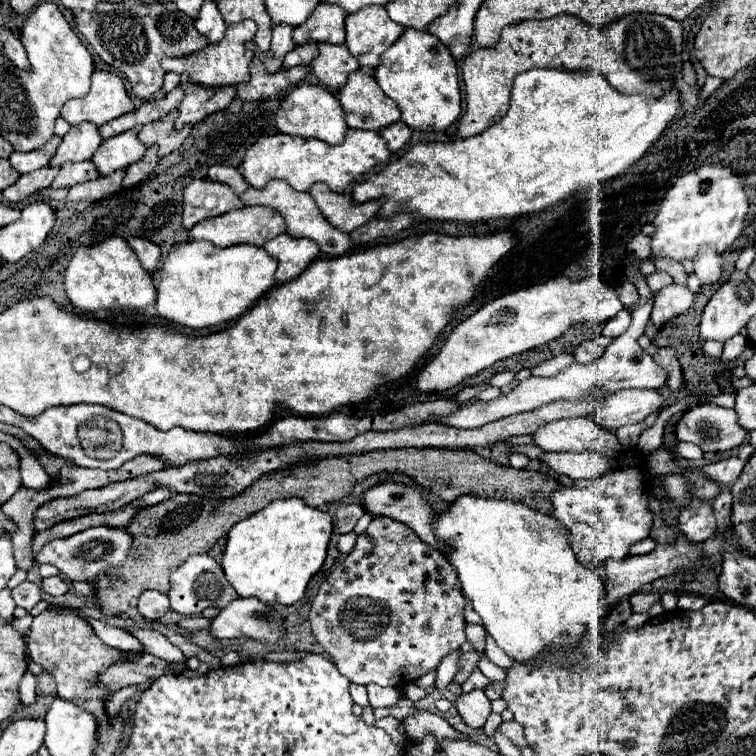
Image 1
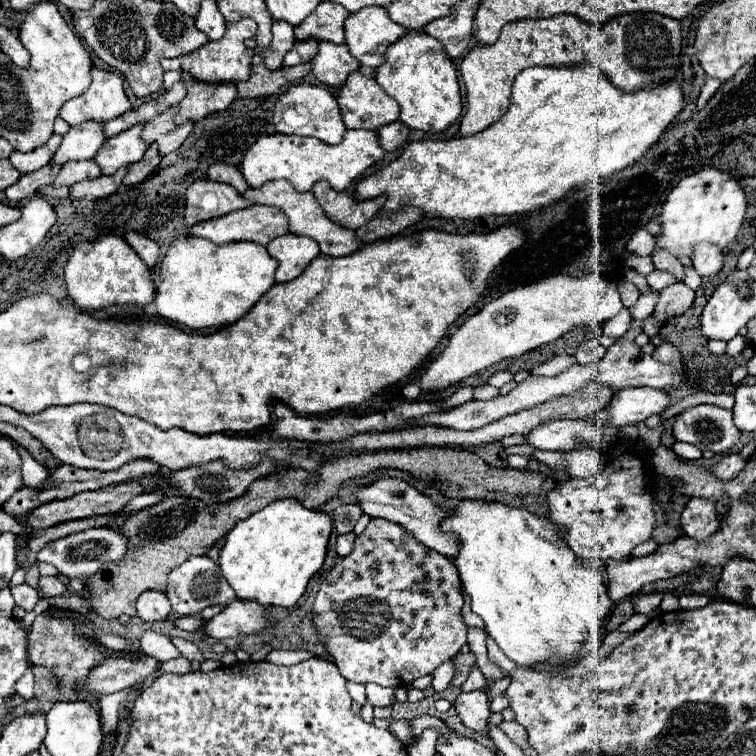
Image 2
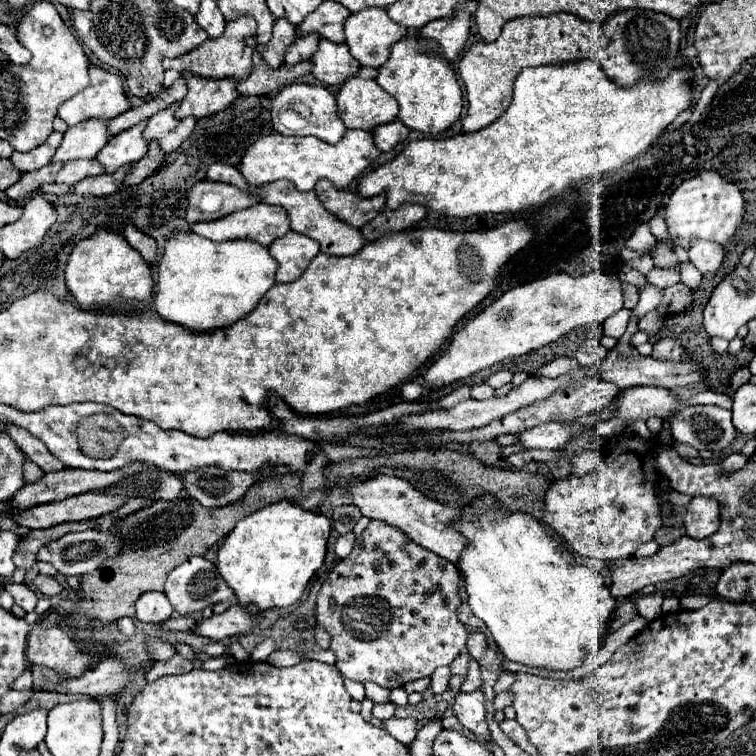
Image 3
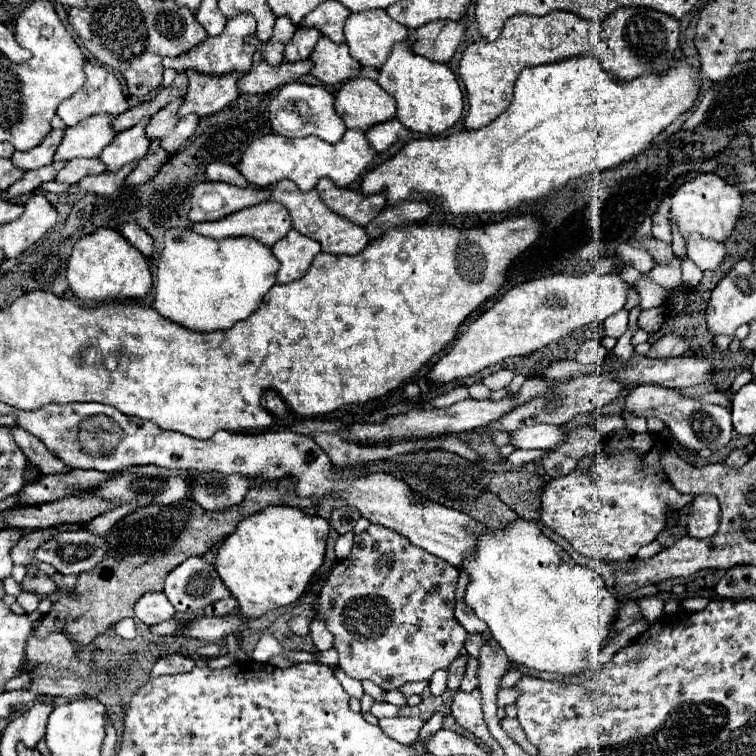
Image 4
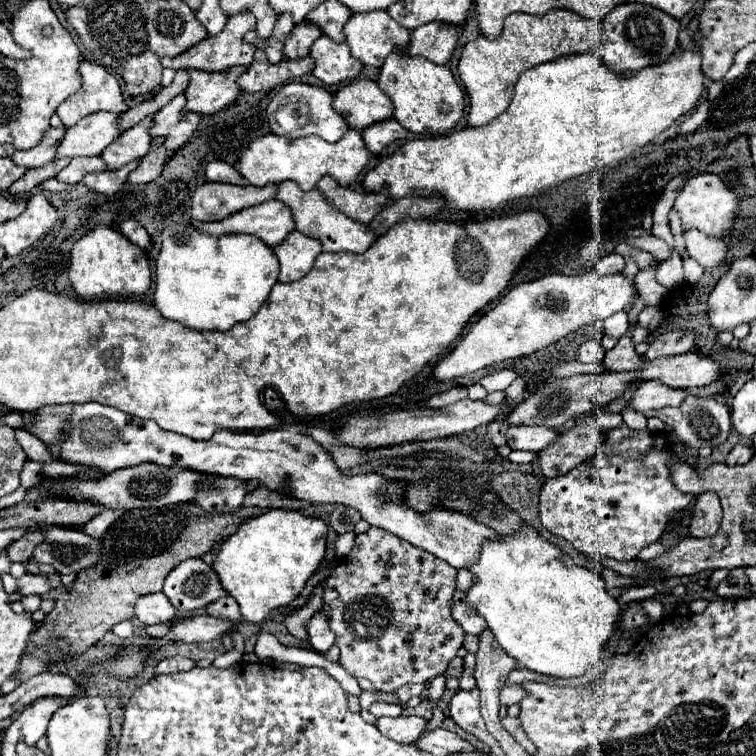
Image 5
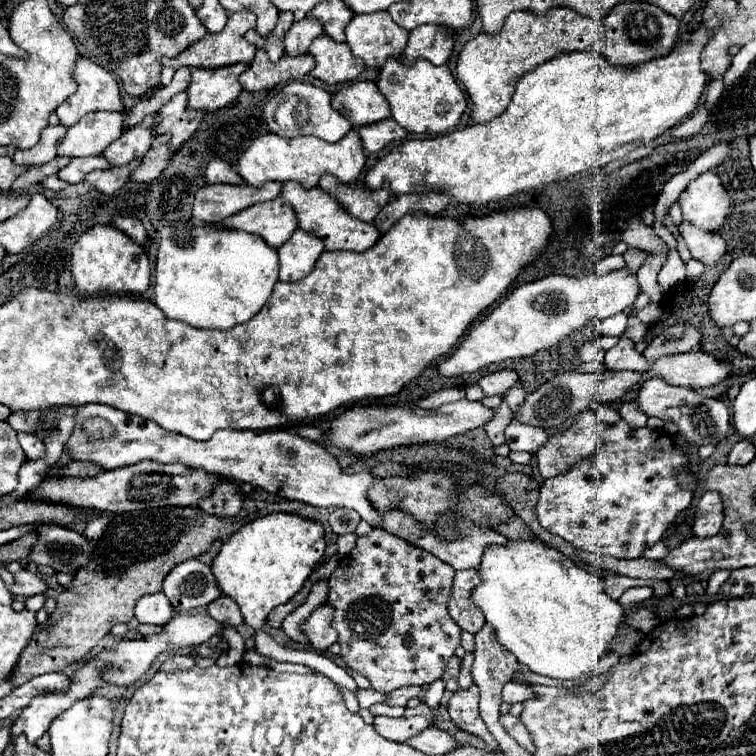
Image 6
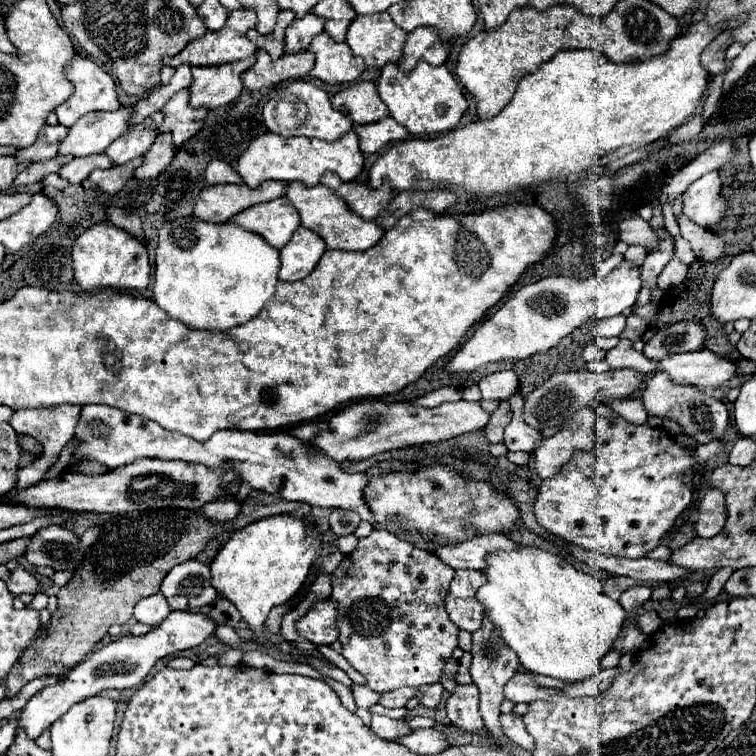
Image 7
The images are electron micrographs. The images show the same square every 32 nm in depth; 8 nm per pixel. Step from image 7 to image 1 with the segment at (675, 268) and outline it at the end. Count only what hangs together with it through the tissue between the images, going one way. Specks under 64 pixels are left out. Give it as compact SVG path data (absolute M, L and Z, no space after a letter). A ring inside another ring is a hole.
M654 272L654 274L646 276L646 282L648 282L650 290L656 294L656 292L660 292L664 286L672 284L674 280L672 280L672 276L670 276L670 274L666 274L666 272Z

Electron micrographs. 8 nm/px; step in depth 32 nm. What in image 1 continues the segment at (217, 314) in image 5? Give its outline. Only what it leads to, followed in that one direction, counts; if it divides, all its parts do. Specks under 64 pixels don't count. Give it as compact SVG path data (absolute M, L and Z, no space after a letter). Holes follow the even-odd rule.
M206 240L178 242L160 268L156 312L188 328L208 328L236 320L276 284L276 268L276 260L256 244L218 248Z

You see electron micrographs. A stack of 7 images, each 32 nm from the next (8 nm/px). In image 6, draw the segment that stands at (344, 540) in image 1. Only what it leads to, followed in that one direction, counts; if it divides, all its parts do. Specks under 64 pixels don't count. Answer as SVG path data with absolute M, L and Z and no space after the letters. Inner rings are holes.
M344 534L338 538L338 554L346 556L354 546L356 546L356 534Z

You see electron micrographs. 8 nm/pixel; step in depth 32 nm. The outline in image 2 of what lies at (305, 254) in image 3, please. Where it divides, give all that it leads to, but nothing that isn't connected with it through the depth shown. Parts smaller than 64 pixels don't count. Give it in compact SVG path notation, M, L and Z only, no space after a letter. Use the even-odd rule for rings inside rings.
M290 232L274 238L266 248L268 254L272 254L280 264L276 270L276 282L290 282L298 278L306 270L306 266L320 254L320 248L312 238L296 236Z

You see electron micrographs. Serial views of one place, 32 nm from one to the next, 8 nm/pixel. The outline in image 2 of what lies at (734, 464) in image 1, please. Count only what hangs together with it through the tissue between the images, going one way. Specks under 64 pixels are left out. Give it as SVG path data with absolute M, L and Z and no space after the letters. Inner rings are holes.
M730 454L730 456L724 456L718 464L714 464L712 472L716 474L716 478L726 480L726 478L736 476L744 468L744 464L746 464L746 460L740 454Z

